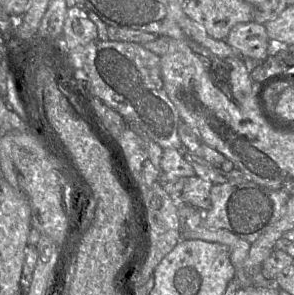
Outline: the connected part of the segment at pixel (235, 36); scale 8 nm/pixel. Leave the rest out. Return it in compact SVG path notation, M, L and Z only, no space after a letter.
M254 21L235 25L225 41L239 51L239 55L250 63L250 68L271 54L271 40L265 25Z

